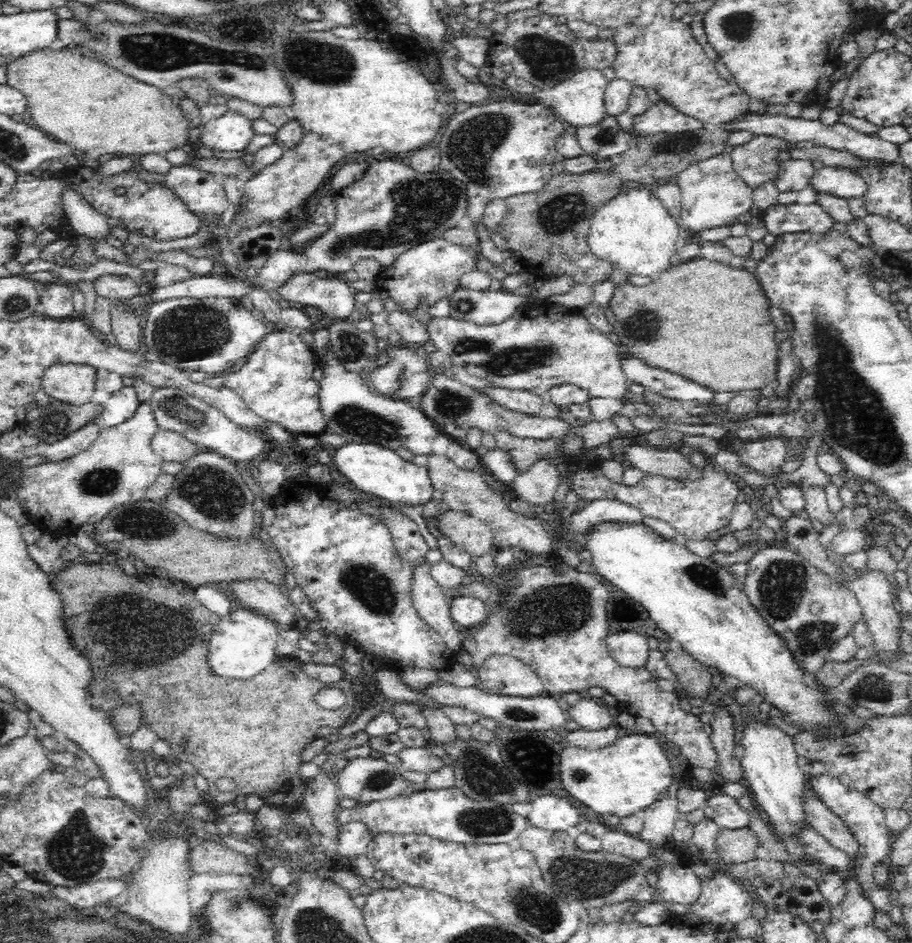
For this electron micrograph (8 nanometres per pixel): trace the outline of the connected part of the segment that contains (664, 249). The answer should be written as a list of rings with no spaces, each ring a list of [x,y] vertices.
[[[640,186],[622,190],[594,214],[587,243],[604,263],[622,268],[628,275],[655,278],[671,268],[670,258],[679,253],[679,239],[684,231],[678,218],[668,213],[653,189]]]

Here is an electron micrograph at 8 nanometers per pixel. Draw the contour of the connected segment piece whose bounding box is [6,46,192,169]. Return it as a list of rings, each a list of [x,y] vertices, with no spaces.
[[[77,46],[63,47],[60,50],[46,47],[23,54],[6,64],[6,84],[27,96],[27,110],[30,112],[30,122],[34,126],[42,129],[49,137],[56,138],[58,142],[81,150],[81,164],[92,169],[99,165],[98,158],[104,154],[165,155],[172,150],[189,147],[192,124],[180,105],[174,104],[172,96],[160,87],[143,83],[119,70],[114,70],[102,60],[84,56],[82,50]]]

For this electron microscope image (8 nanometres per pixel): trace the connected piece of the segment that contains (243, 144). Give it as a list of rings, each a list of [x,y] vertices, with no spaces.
[[[228,110],[220,117],[204,122],[200,142],[220,151],[239,151],[246,149],[254,136],[254,119]]]

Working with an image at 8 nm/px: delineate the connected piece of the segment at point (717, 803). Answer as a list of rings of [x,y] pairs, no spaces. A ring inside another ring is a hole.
[[[720,791],[711,794],[704,802],[705,817],[712,818],[720,830],[748,828],[750,824],[750,811],[744,810],[738,799],[728,796]]]

